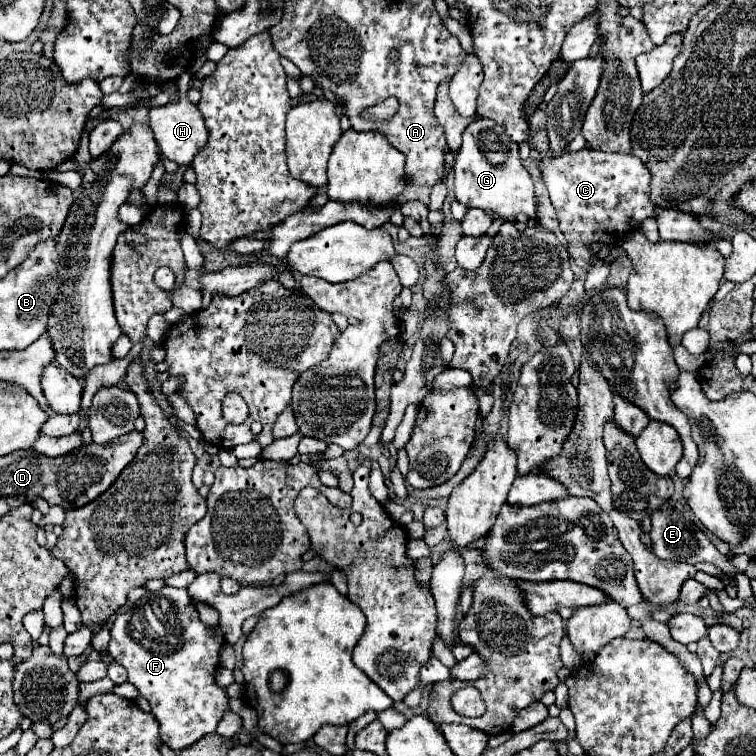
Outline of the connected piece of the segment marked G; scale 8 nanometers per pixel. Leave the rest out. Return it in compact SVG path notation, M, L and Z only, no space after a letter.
M477 117L463 131L463 145L455 155L455 195L467 207L487 207L495 217L515 217L519 211L537 215L531 175L519 161L519 145L509 141L503 125Z

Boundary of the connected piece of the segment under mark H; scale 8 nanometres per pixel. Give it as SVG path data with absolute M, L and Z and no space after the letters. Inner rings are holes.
M187 69L177 79L176 84L179 89L179 101L171 101L167 105L161 107L151 107L149 109L149 125L155 133L157 145L161 149L161 155L169 161L175 161L177 165L189 165L193 161L193 157L207 145L207 127L203 123L203 117L197 109L197 105L193 105L187 99L187 91L191 81L191 71Z

